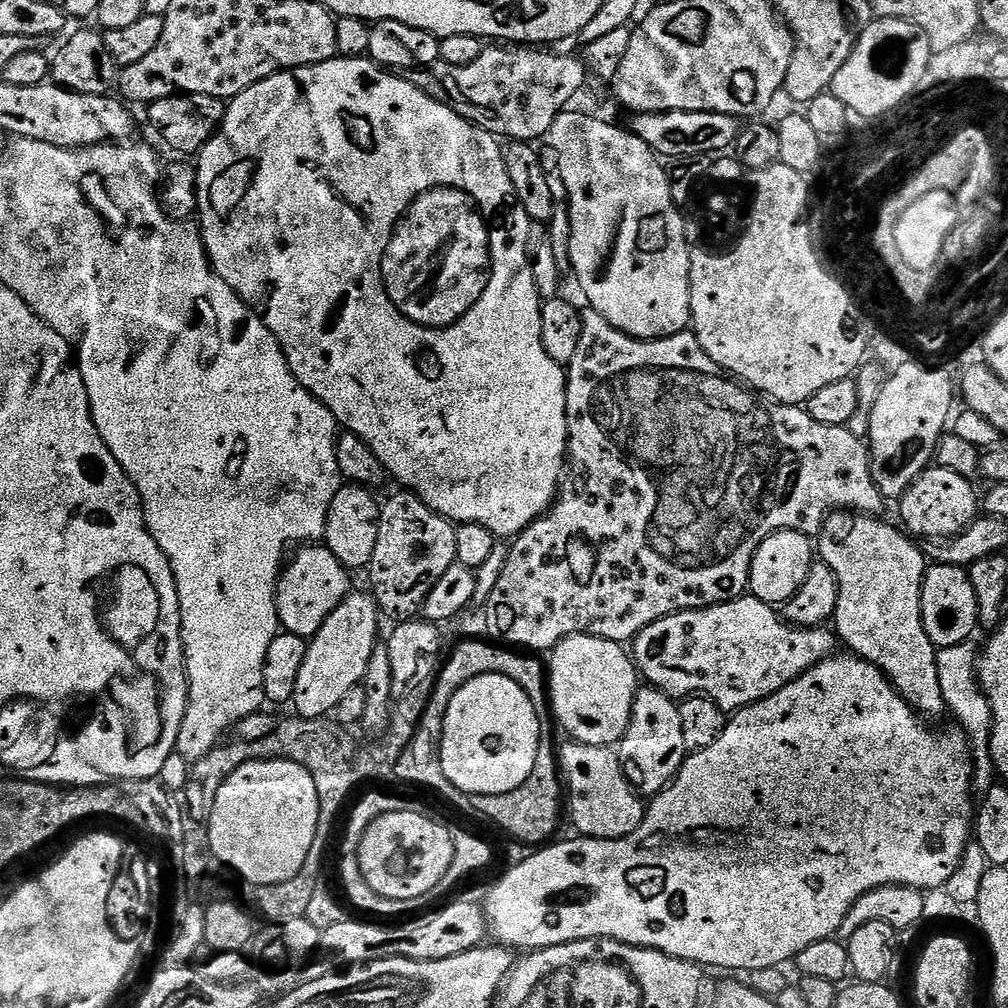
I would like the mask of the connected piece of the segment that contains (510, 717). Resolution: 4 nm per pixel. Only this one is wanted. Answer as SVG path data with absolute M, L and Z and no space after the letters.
M482 674L466 682L466 686L462 686L462 690L450 698L450 710L446 710L440 739L440 757L446 778L450 778L452 785L461 793L469 792L472 796L487 798L518 790L518 786L522 786L522 782L526 782L534 770L534 758L538 758L539 746L540 727L534 700L526 698L526 690L522 690L518 682L502 674Z

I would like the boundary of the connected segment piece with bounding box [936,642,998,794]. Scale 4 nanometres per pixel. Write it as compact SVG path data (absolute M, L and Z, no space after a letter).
M972 642L958 646L946 646L936 653L938 666L938 682L942 685L942 698L945 709L955 723L968 736L968 744L972 747L972 786L977 793L989 792L997 783L998 773L992 761L992 711L988 696L980 684L978 675L978 648Z

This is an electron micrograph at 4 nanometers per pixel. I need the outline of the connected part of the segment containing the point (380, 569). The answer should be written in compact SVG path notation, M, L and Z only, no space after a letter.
M396 490L388 501L381 503L378 542L370 565L370 595L381 613L392 619L393 625L415 620L423 613L434 582L456 563L456 530L457 525L430 510L415 492Z

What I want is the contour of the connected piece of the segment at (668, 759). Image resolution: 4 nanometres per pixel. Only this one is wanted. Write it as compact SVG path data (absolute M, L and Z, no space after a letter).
M651 686L639 689L634 698L630 726L618 745L624 776L641 797L660 795L671 784L689 755L682 738L682 714L679 703L662 690Z

